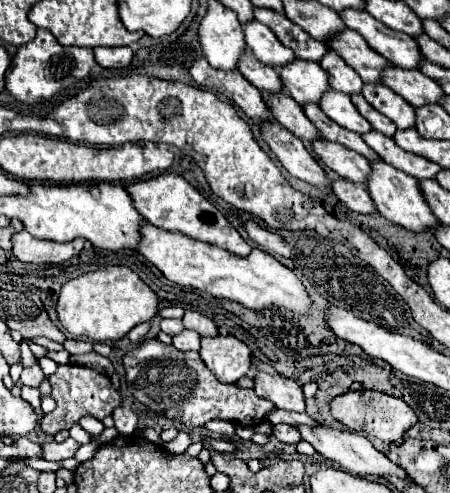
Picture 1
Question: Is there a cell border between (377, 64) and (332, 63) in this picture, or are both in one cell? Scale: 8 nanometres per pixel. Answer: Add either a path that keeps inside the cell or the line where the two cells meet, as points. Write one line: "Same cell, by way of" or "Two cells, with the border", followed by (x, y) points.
Two cells, with the border (330, 48), (336, 54), (339, 54), (348, 66), (354, 68), (365, 83)

